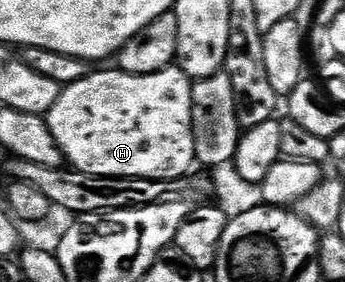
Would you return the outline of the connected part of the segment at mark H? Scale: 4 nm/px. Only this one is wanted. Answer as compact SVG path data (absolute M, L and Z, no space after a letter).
M178 65L153 72L153 76L133 76L117 68L88 72L81 80L62 87L57 104L46 114L47 127L61 148L70 169L101 178L144 178L175 181L186 178L196 165L193 152L193 80Z

